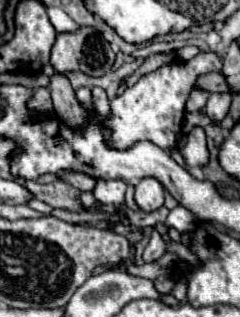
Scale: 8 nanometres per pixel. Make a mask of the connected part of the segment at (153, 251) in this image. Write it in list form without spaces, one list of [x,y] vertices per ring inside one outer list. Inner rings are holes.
[[[152,230],[150,242],[148,242],[148,246],[144,248],[144,254],[142,254],[144,262],[148,262],[148,264],[150,264],[150,262],[156,262],[158,258],[164,256],[164,252],[166,252],[166,244],[164,244],[162,236],[158,234],[158,230]]]

